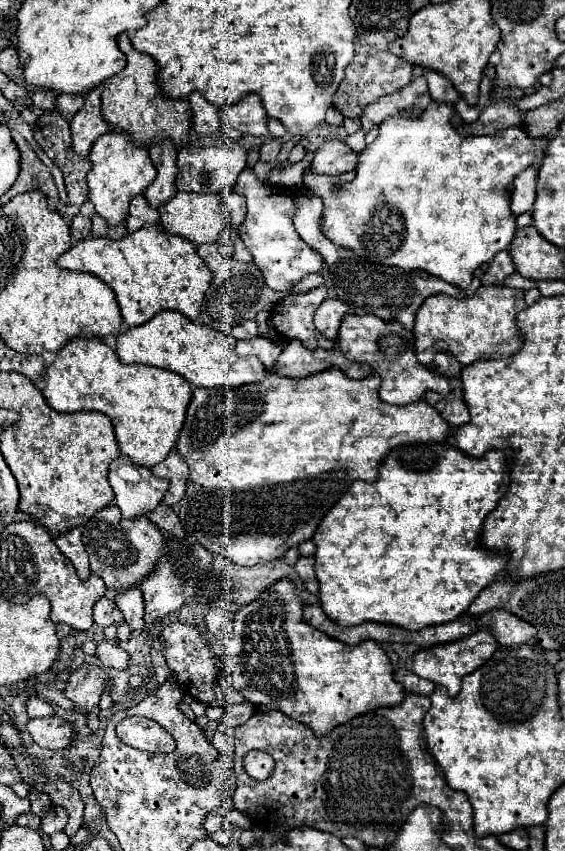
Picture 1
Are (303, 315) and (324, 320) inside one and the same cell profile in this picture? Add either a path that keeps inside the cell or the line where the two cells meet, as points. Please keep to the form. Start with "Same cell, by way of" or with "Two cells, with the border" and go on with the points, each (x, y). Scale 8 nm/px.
Two cells, with the border (329, 296), (319, 306), (319, 309), (315, 312), (313, 322), (315, 328), (319, 331), (319, 334), (327, 338), (327, 340), (333, 342), (334, 345)

